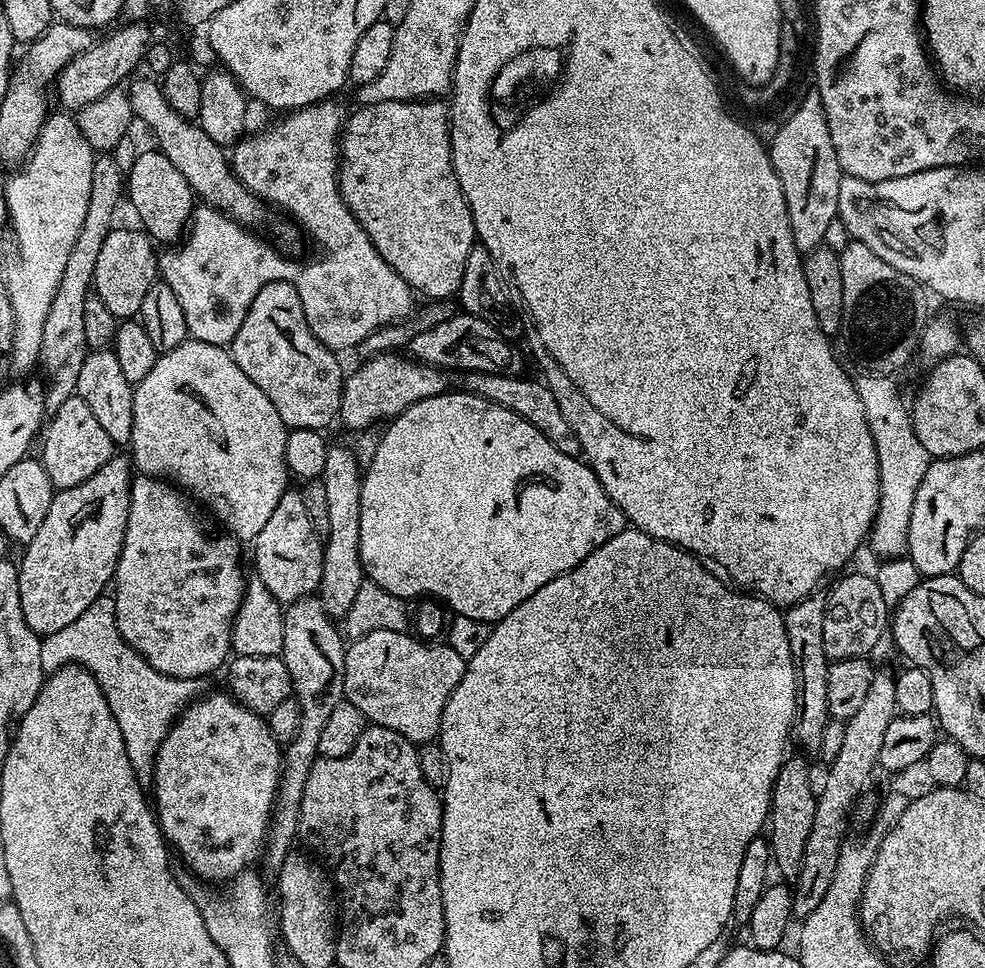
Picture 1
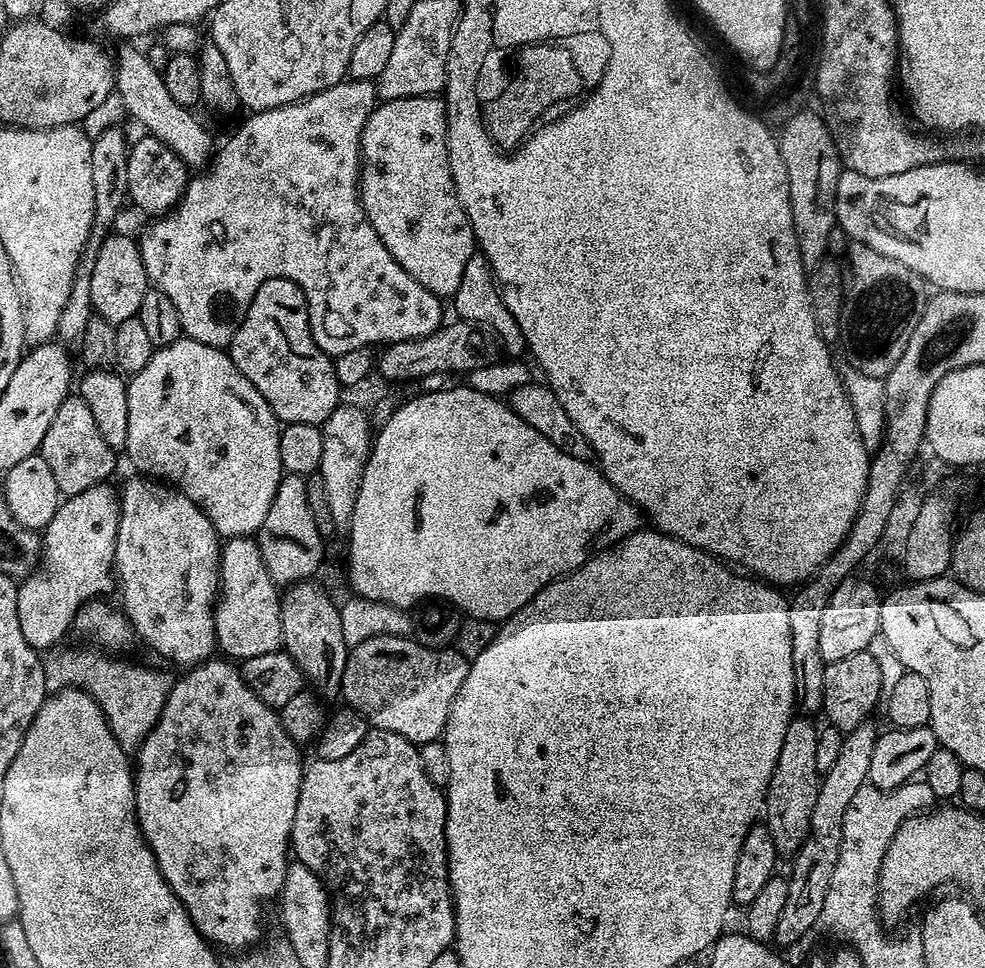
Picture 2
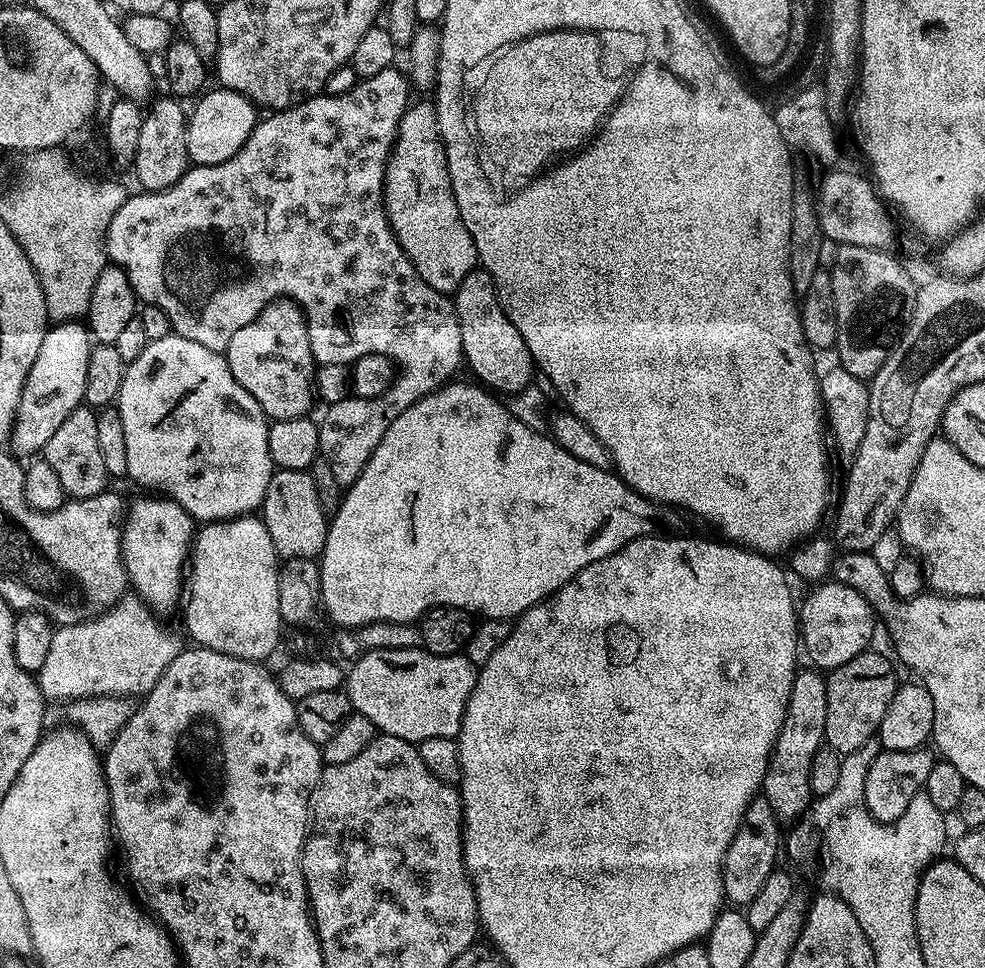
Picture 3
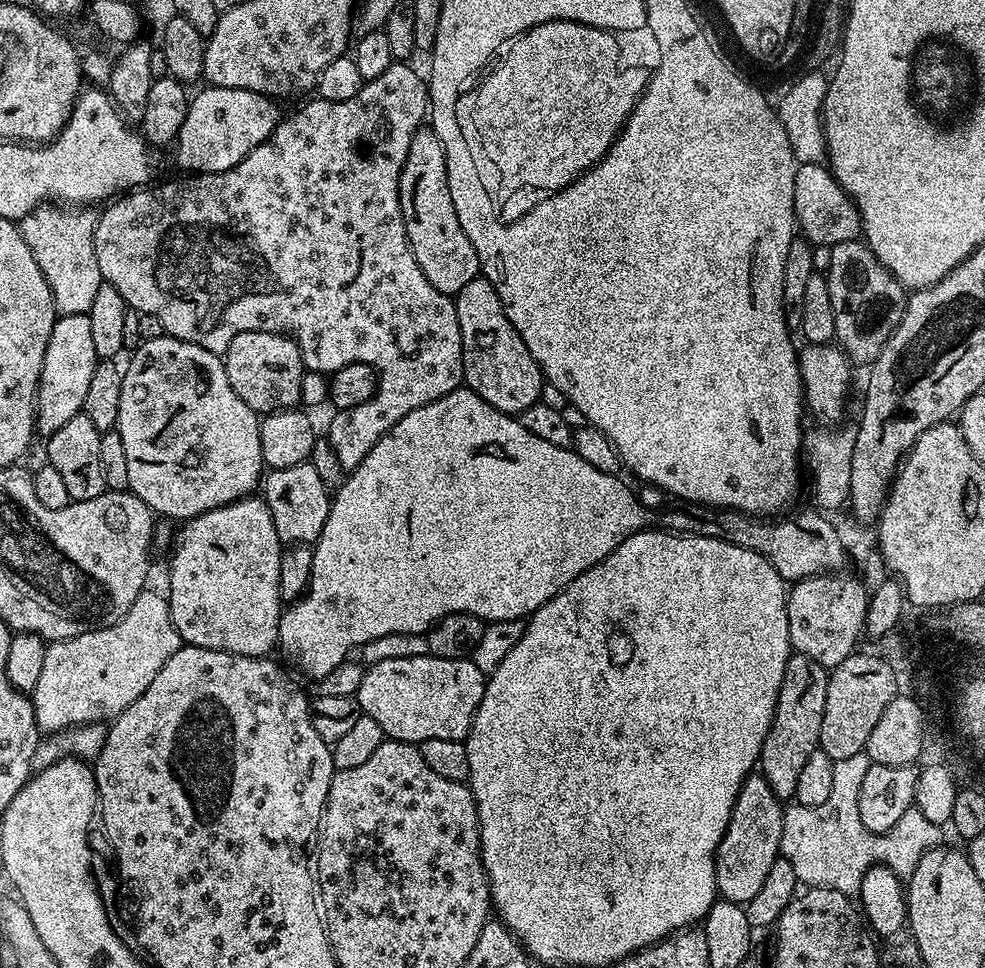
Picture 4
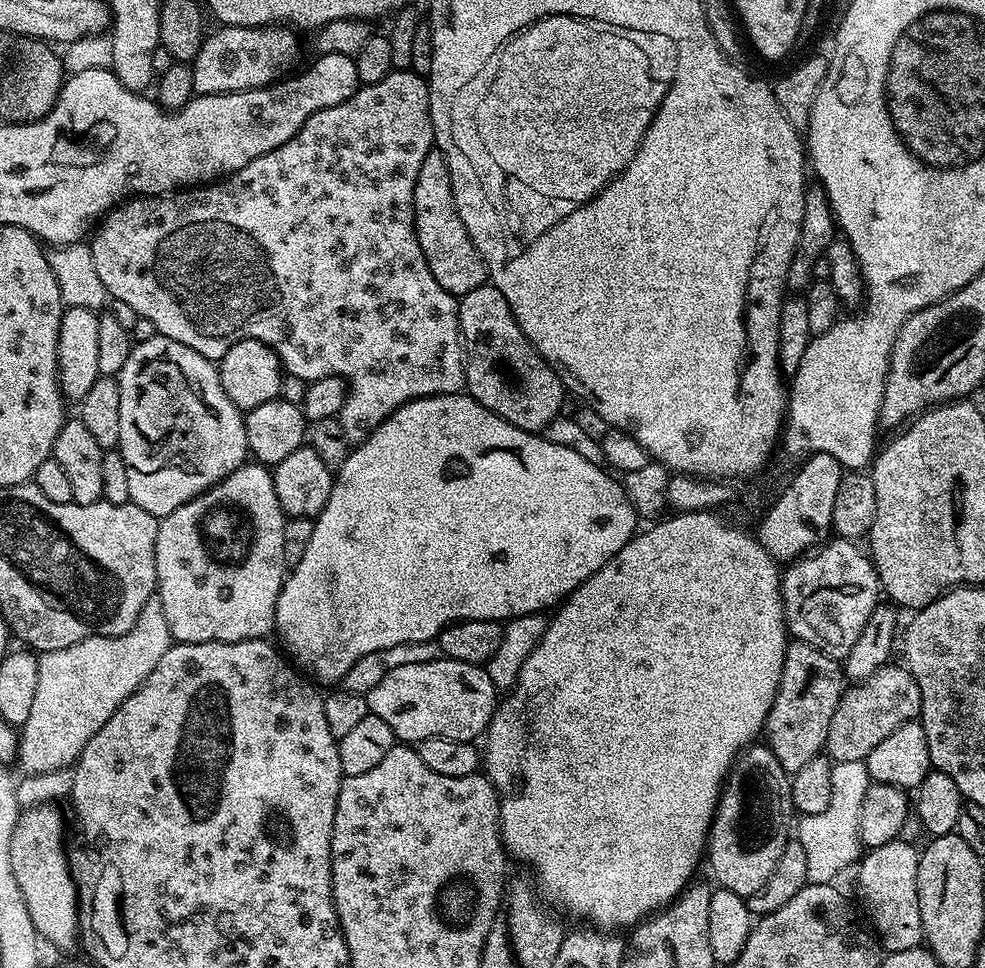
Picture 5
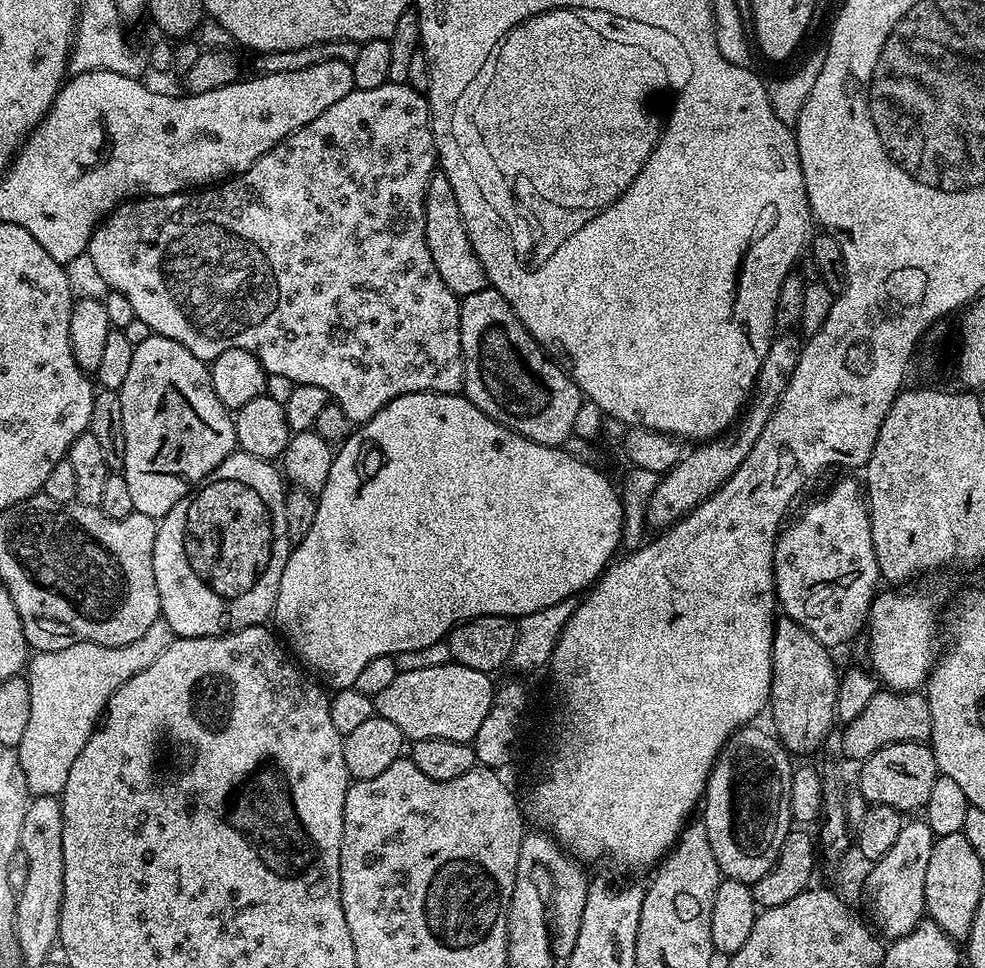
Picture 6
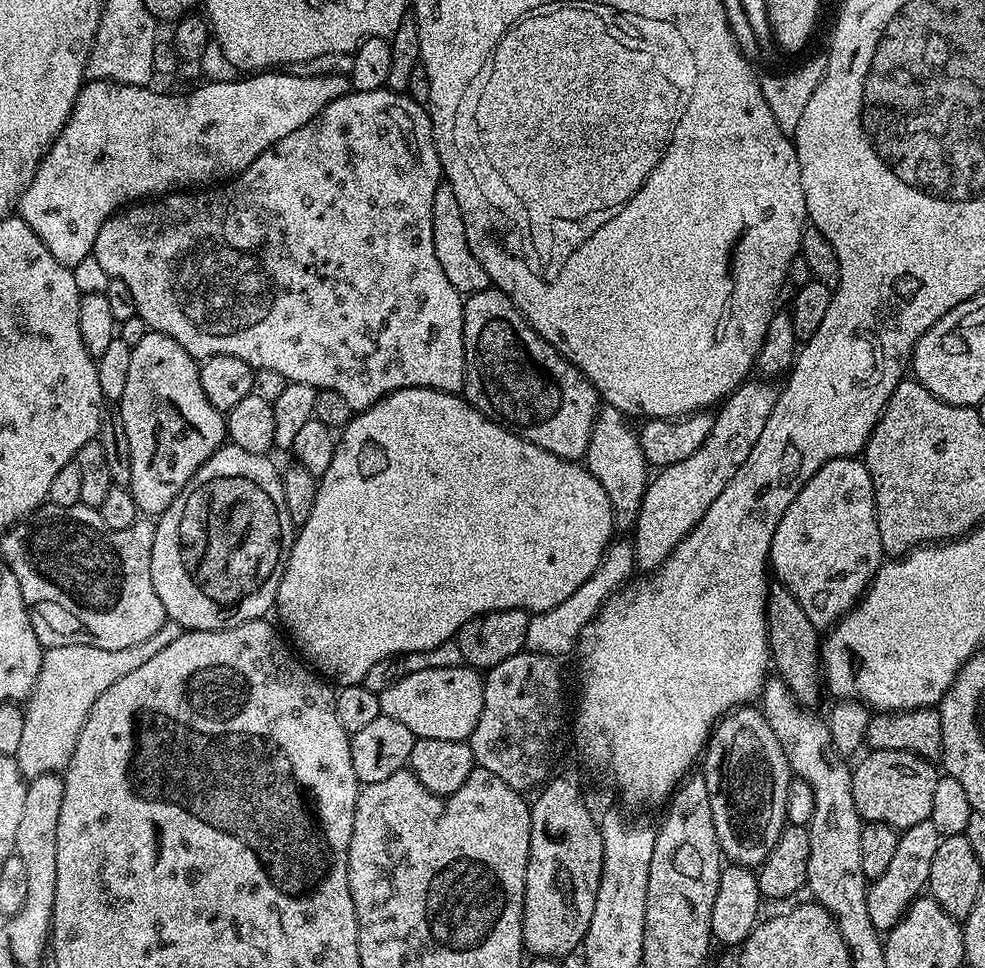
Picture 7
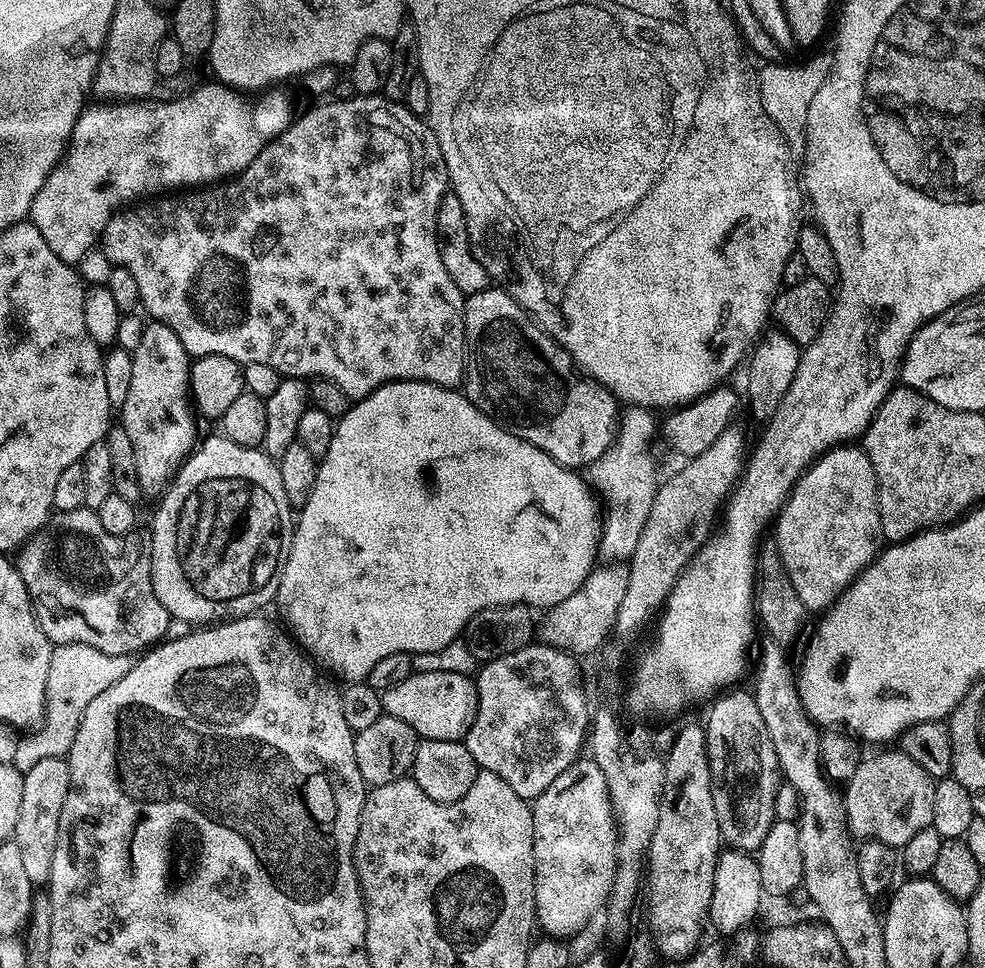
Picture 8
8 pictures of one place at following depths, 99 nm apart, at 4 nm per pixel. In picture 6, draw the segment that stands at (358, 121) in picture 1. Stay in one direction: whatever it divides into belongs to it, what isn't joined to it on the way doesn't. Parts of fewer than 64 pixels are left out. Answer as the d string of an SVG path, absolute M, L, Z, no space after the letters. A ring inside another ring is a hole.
M434 174L426 190L424 203L424 217L426 218L426 246L430 246L430 258L434 258L434 266L442 277L442 282L455 294L463 298L470 294L478 294L478 290L489 287L486 270L478 260L470 238L463 225L462 213L458 208L458 201L454 198L454 189L450 186L450 179L442 174Z

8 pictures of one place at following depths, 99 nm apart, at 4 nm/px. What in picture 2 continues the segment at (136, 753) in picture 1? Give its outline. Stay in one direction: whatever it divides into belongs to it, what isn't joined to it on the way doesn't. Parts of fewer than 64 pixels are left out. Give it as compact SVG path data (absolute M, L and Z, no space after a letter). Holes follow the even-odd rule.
M57 646L43 657L44 677L49 693L55 694L65 686L83 688L104 711L106 722L122 750L132 754L159 722L174 683L173 677L156 668L143 668L140 664L127 664L124 660L111 660L103 651L83 652L80 648Z

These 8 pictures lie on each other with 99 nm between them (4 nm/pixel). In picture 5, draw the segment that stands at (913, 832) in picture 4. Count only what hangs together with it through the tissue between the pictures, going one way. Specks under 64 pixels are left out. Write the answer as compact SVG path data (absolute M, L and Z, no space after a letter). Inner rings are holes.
M865 761L835 762L830 774L834 794L830 794L830 806L822 814L800 816L794 828L795 839L800 841L806 854L806 874L809 884L831 884L847 864L855 865L862 856L858 834L858 818L862 810L862 798L869 786L868 765Z

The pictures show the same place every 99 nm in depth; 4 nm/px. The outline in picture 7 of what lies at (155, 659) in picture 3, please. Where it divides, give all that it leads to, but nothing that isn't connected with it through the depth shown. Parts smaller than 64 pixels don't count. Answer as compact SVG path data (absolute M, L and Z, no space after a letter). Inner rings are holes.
M165 619L163 626L151 638L146 638L146 642L138 642L138 646L102 650L87 642L69 642L66 646L47 649L40 663L36 684L32 687L32 695L26 701L22 739L15 755L16 765L20 767L25 781L51 772L63 773L74 754L78 734L94 702L98 702L98 698L106 694L118 678L126 678L126 674L138 670L138 666L150 662L158 650L166 650L166 646L170 646L181 631L178 622Z

